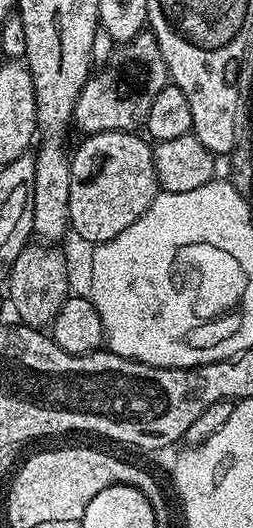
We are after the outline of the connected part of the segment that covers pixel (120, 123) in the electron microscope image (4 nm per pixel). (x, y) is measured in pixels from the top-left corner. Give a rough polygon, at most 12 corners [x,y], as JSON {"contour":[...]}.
{"contour":[[156,36],[115,45],[76,100],[83,135],[145,123],[168,85]]}

